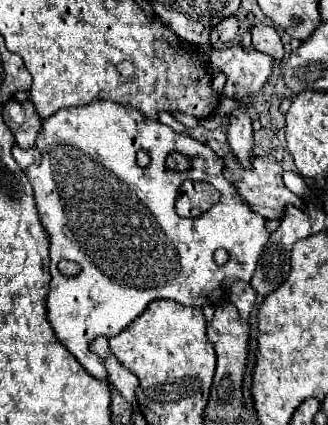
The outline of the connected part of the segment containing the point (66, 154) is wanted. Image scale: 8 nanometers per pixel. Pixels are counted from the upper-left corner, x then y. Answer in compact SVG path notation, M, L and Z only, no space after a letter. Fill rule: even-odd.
M97 101L95 105L91 103L79 109L61 109L45 119L37 135L37 147L41 151L41 163L31 165L25 173L33 185L41 221L51 235L51 283L45 307L49 311L49 323L61 345L67 347L93 377L107 379L103 361L89 350L89 343L101 335L115 337L121 333L151 301L171 299L189 307L217 307L229 299L229 291L235 281L251 281L261 249L269 239L269 231L265 227L267 221L253 213L247 201L237 193L235 183L223 177L225 163L209 145L199 143L187 133L175 133L171 127L147 119L131 107ZM173 145L181 145L181 151L193 159L193 167L189 171L173 171L165 165ZM137 151L145 151L149 155L151 161L147 167L137 165ZM187 177L209 181L221 193L221 199L195 219L179 217L175 211L179 187ZM217 249L225 249L229 253L229 261L223 267L213 259ZM63 259L77 263L81 271L71 277L63 275L59 271L59 263Z

